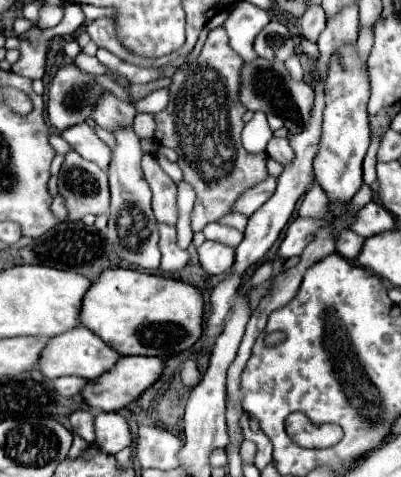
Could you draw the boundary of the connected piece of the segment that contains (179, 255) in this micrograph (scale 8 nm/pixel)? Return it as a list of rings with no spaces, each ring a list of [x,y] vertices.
[[[158,224],[158,232],[160,232],[160,252],[162,252],[160,270],[166,274],[168,272],[180,272],[188,262],[188,252],[178,248],[174,226]]]

